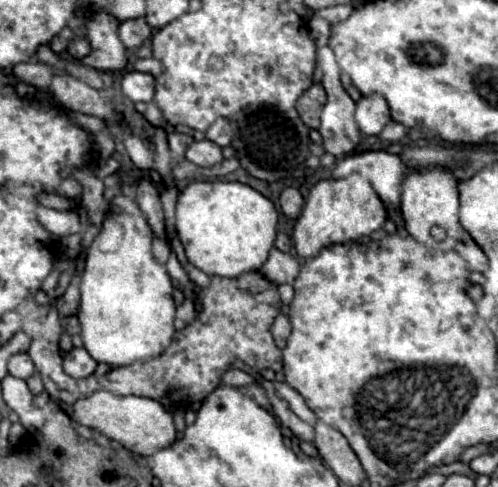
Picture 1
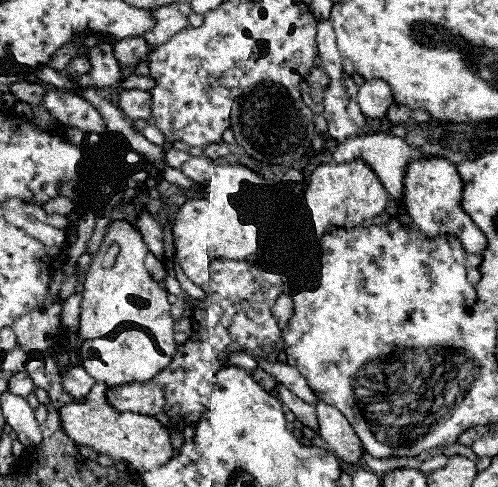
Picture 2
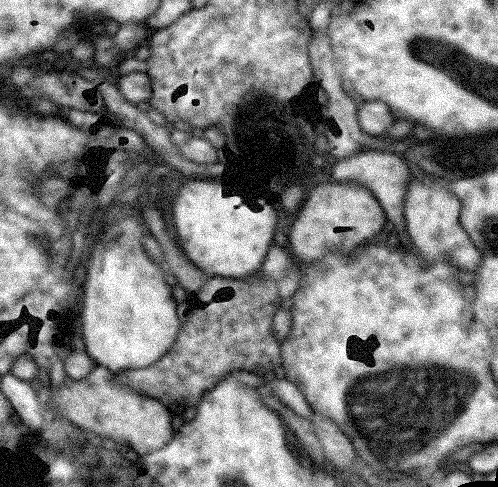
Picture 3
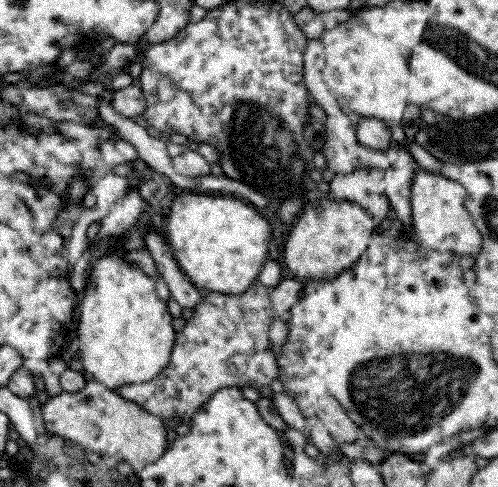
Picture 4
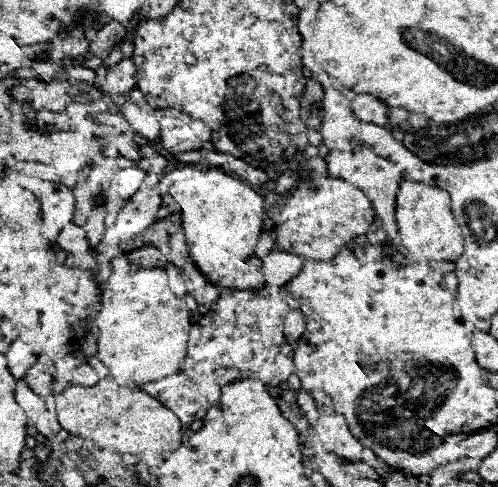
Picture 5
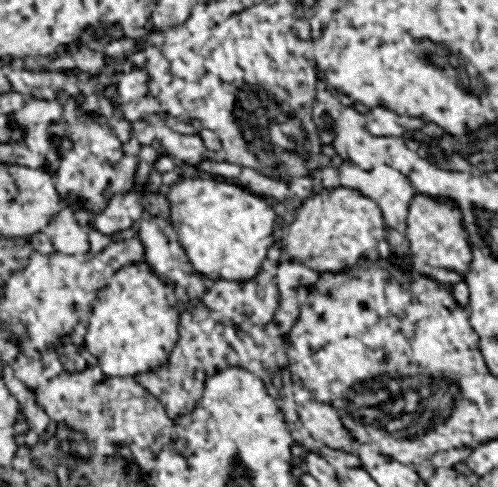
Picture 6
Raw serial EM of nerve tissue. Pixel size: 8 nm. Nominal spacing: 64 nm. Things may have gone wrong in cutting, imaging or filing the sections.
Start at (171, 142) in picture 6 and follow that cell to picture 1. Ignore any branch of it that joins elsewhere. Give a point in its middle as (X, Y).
(207, 154)

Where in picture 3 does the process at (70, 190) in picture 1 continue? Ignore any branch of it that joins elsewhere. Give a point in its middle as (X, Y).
(52, 191)

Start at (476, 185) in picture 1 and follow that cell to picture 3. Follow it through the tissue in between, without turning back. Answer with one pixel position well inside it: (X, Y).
(497, 211)

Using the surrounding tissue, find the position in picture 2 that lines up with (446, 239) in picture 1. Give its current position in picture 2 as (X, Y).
(448, 222)

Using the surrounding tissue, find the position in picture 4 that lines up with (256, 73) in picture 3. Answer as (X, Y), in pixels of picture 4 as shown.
(251, 88)

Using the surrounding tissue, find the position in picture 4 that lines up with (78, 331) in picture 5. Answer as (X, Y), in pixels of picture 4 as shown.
(62, 336)

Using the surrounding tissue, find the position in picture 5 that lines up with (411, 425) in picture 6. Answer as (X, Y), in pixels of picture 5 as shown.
(422, 435)

